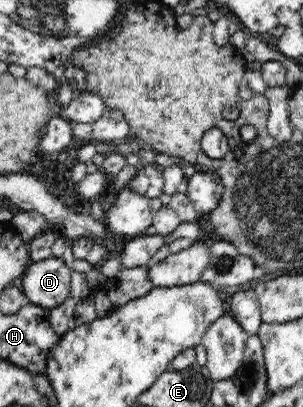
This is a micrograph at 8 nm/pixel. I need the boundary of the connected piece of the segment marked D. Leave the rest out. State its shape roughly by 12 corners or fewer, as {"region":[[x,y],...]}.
{"region":[[62,258],[31,262],[19,285],[52,309],[70,295]]}

